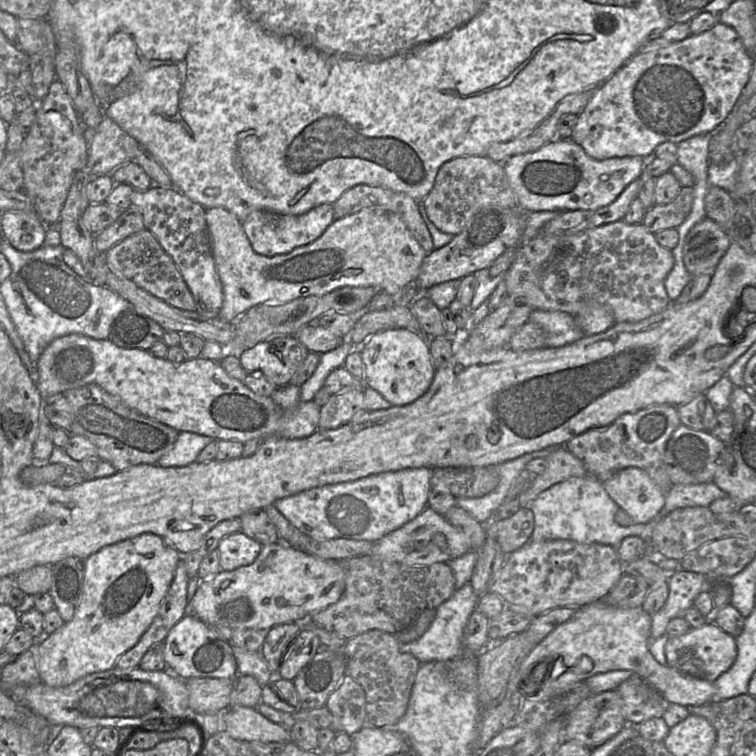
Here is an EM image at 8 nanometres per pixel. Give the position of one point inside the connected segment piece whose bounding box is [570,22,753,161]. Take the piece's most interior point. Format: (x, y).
(669, 94)

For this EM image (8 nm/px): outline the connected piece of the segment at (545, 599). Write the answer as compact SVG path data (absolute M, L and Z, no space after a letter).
M563 539L528 541L507 555L487 591L498 594L513 611L529 617L557 607L582 608L604 599L622 576L617 547Z

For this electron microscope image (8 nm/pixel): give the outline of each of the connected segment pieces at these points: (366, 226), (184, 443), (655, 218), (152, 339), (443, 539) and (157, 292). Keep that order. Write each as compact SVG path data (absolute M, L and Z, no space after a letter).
M222 207L205 211L210 247L223 286L223 303L217 316L231 322L238 314L262 303L286 303L297 298L322 296L343 287L374 287L380 292L395 294L414 283L426 257L426 251L408 230L398 215L381 209L366 208L334 221L315 241L299 246L286 254L272 257L256 253L237 217Z
M179 432L172 449L157 462L161 467L182 467L196 461L197 456L213 439L193 432Z
M682 187L677 197L666 205L649 208L642 224L652 233L680 226L688 217L694 199L693 187Z
M131 307L111 324L108 340L125 349L149 350L162 341L165 330L151 318Z
M427 506L414 519L385 535L380 540L373 542L369 554L387 561L400 562L410 566L426 566L438 562L448 562L470 550L471 546L466 536L451 525L443 515Z
M146 228L117 243L104 253L105 261L115 273L134 282L138 287L176 308L196 311L191 291L175 262L156 237Z

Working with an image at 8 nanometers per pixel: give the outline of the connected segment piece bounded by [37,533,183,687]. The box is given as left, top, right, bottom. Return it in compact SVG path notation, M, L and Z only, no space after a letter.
M152 533L108 545L90 555L85 560L83 593L74 617L54 633L37 640L37 669L41 682L49 687L65 687L86 675L113 668L119 656L139 641L157 615L182 556Z

